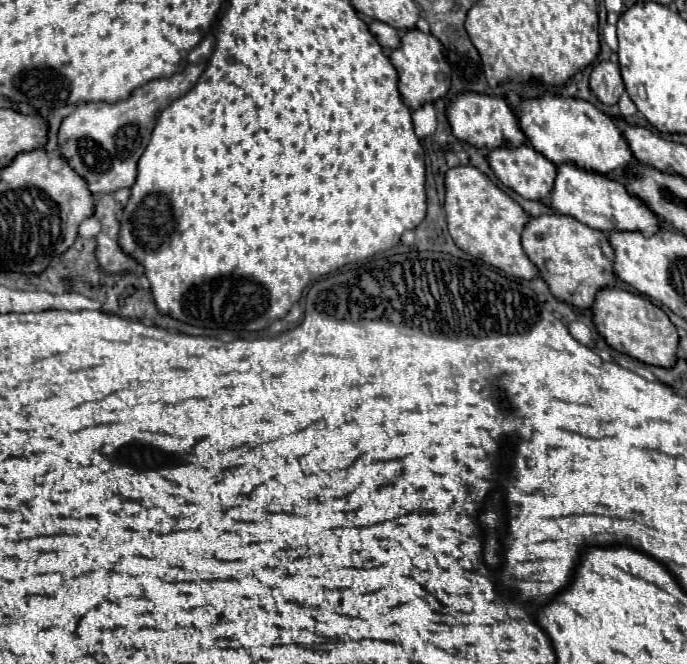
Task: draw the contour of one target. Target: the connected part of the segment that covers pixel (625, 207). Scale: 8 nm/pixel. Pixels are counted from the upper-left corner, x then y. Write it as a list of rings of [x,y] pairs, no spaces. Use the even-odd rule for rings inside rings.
[[[561,164],[557,168],[557,180],[551,194],[551,206],[565,216],[573,216],[575,220],[587,224],[589,228],[603,232],[643,232],[645,236],[653,236],[657,228],[661,228],[659,216],[653,216],[649,208],[645,208],[643,200],[629,194],[623,182],[611,180],[597,172],[587,172],[577,168],[575,164]]]

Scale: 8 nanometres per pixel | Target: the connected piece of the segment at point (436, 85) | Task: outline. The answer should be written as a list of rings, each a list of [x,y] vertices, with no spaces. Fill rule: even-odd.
[[[409,30],[401,36],[401,48],[389,54],[393,66],[399,74],[399,92],[401,100],[411,108],[417,110],[427,102],[435,102],[449,92],[451,86],[451,68],[445,60],[443,46],[433,34],[423,34],[421,30]]]

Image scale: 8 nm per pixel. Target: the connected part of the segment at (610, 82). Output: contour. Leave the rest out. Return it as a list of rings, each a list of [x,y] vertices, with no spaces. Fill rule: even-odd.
[[[601,62],[601,64],[597,64],[593,68],[593,72],[591,72],[589,84],[591,84],[591,92],[603,104],[607,104],[607,106],[617,104],[619,98],[621,98],[621,94],[625,92],[619,66],[613,64],[613,62]]]

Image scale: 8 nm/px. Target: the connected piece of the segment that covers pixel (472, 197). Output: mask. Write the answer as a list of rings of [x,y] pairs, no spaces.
[[[461,166],[445,174],[445,212],[449,234],[463,252],[523,280],[539,276],[539,268],[521,248],[523,228],[531,220],[529,214],[483,172],[473,166]]]

